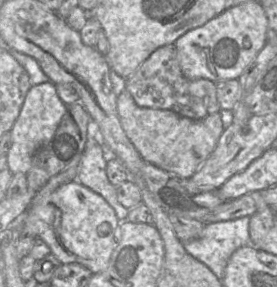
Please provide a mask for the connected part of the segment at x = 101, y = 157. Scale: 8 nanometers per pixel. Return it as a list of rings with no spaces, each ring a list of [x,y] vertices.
[[[90,121],[87,140],[78,165],[77,181],[101,195],[114,209],[120,221],[126,220],[129,209],[118,201],[116,187],[110,183],[106,174],[108,155]]]

